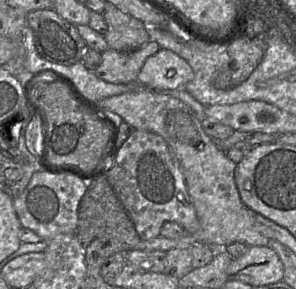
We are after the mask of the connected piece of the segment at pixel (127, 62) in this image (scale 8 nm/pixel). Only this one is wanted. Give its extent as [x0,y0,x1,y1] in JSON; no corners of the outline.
[94,41,160,83]

